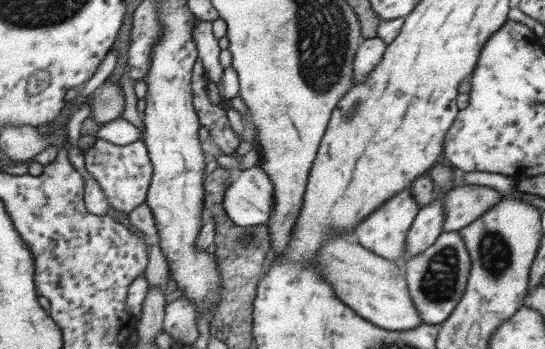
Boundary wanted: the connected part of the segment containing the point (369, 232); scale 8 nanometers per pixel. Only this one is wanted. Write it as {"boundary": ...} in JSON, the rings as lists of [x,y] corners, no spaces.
{"boundary":[[[410,188],[399,191],[397,195],[393,195],[393,197],[387,199],[385,203],[381,203],[371,215],[367,215],[363,221],[359,221],[359,223],[355,225],[350,235],[363,249],[367,249],[367,251],[371,251],[373,255],[379,255],[379,257],[383,257],[383,259],[398,264],[403,262],[403,255],[405,255],[405,234],[409,227],[411,227],[411,223],[419,209],[409,191]]]}

